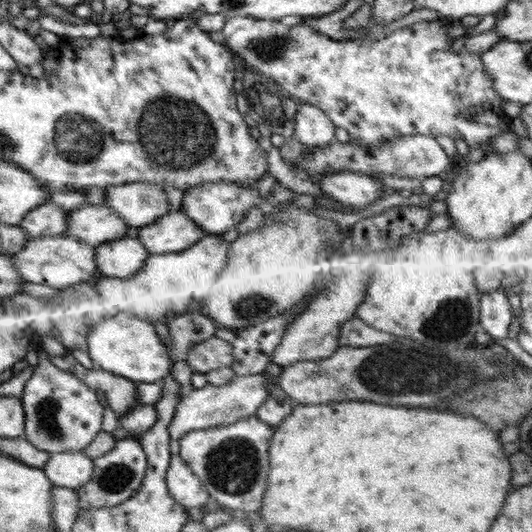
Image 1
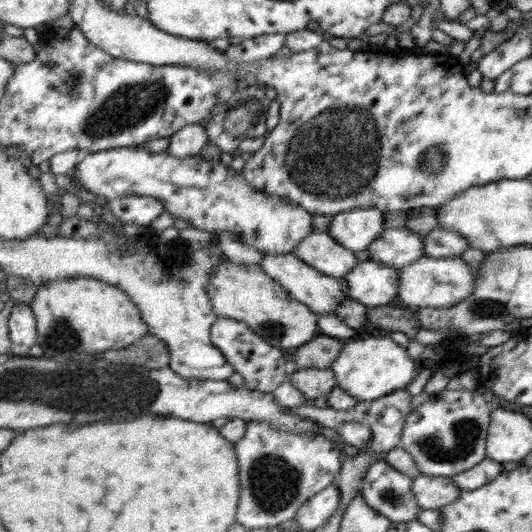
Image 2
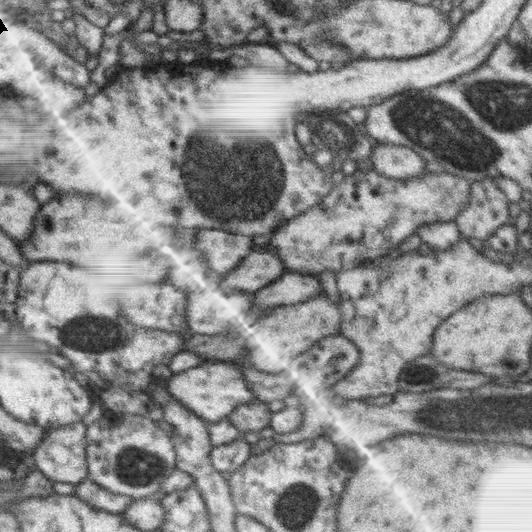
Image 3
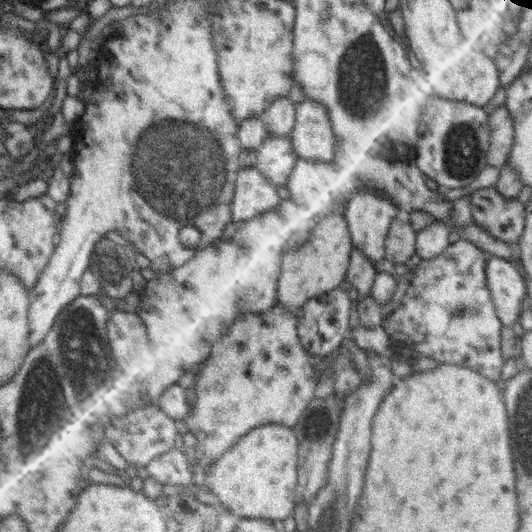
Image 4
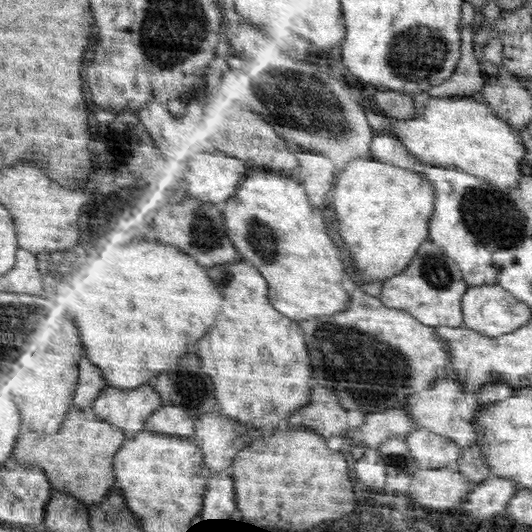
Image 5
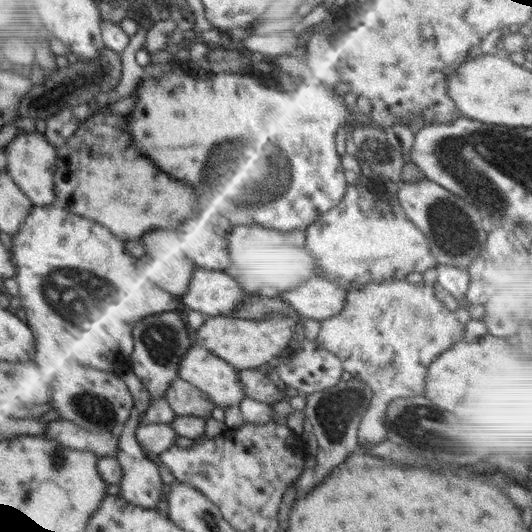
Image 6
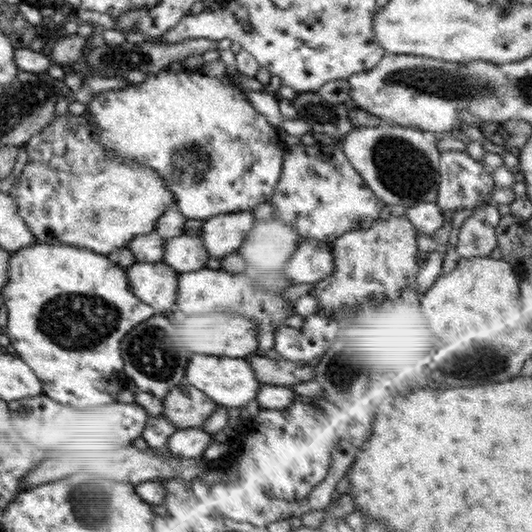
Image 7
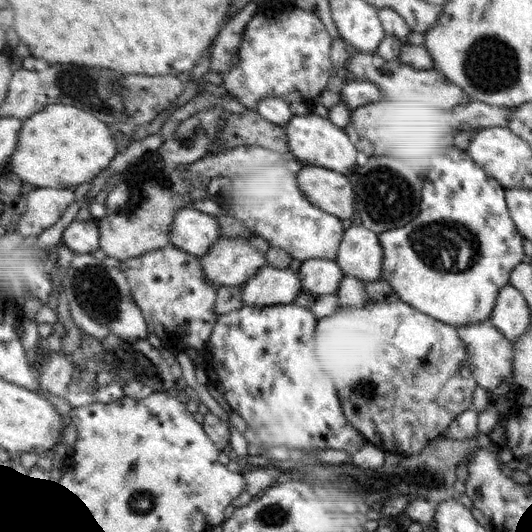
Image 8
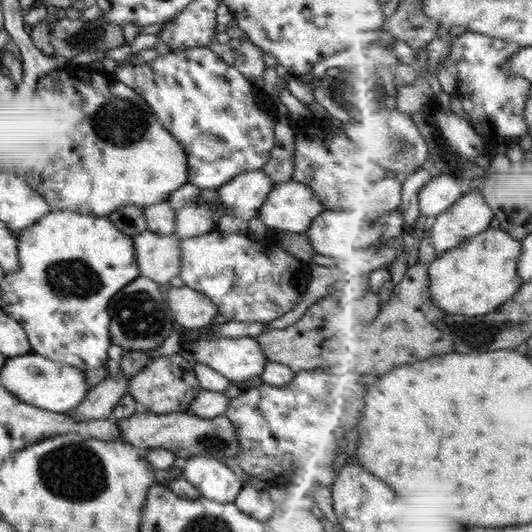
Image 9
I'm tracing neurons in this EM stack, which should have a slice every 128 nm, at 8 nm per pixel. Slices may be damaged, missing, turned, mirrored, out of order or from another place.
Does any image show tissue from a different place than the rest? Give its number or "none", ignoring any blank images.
5

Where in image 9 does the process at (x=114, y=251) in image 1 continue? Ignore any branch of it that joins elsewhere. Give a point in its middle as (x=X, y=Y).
(x=250, y=283)

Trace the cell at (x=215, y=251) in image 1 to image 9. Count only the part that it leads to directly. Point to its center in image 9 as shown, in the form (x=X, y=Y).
(x=341, y=233)

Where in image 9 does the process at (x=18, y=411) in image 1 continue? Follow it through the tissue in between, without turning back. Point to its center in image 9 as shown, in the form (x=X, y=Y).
(x=39, y=382)

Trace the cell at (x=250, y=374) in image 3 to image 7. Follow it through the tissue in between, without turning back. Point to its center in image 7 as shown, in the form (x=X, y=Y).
(x=275, y=372)

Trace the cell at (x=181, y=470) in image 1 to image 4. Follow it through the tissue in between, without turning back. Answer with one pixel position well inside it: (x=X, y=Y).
(x=507, y=288)

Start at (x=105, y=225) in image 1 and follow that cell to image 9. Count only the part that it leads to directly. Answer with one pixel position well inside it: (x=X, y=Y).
(x=193, y=221)

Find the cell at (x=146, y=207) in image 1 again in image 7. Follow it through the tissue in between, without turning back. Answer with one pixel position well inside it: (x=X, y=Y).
(x=223, y=234)

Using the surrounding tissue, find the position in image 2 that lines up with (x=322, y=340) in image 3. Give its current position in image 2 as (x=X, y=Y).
(x=240, y=320)

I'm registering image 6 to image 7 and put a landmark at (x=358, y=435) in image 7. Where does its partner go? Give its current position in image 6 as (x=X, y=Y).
(x=326, y=480)

